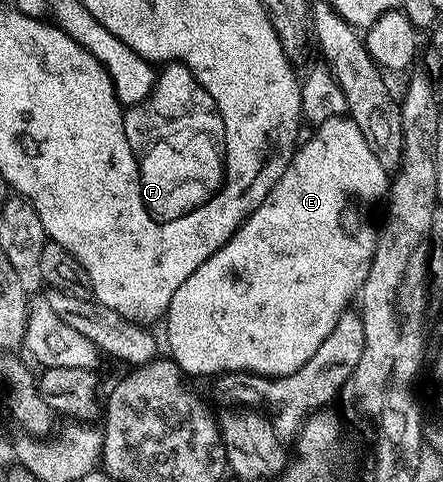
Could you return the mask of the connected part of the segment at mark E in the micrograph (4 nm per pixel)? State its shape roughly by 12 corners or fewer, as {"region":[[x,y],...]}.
{"region":[[317,123],[172,296],[183,375],[285,378],[359,297],[388,174]]}

